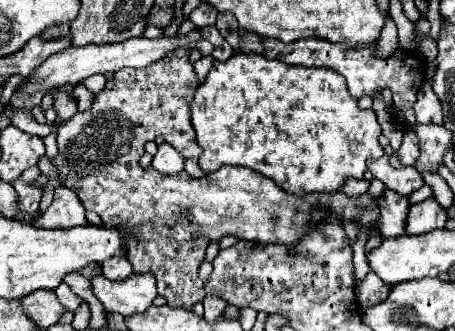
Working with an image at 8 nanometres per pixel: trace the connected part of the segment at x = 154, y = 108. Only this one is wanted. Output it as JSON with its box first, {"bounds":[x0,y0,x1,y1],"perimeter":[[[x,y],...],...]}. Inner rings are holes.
{"bounds":[50,46,378,308],"perimeter":[[[178,46],[172,52],[168,52],[162,60],[148,64],[146,68],[114,72],[114,78],[106,80],[104,90],[94,98],[92,106],[86,112],[74,114],[58,128],[58,154],[50,158],[62,186],[74,190],[78,194],[80,204],[86,206],[86,210],[94,210],[104,224],[120,228],[122,232],[132,236],[126,258],[132,264],[134,272],[154,272],[158,280],[158,294],[164,296],[168,304],[176,308],[192,308],[196,302],[204,300],[206,294],[202,280],[198,278],[198,266],[204,260],[208,244],[220,240],[222,236],[232,234],[240,240],[260,244],[294,246],[302,236],[306,236],[312,230],[306,226],[306,220],[310,218],[314,208],[330,208],[330,216],[338,218],[358,218],[360,228],[366,228],[368,232],[374,228],[374,222],[378,218],[378,198],[372,198],[368,194],[362,194],[358,198],[350,198],[342,192],[290,196],[282,192],[274,182],[240,166],[224,166],[202,178],[190,178],[186,172],[164,176],[156,170],[142,170],[138,158],[145,152],[144,144],[148,140],[154,140],[156,136],[162,136],[186,158],[198,158],[202,154],[198,142],[190,140],[196,138],[190,122],[190,102],[198,88],[194,68],[188,60],[190,50],[192,48],[188,46]]]}

